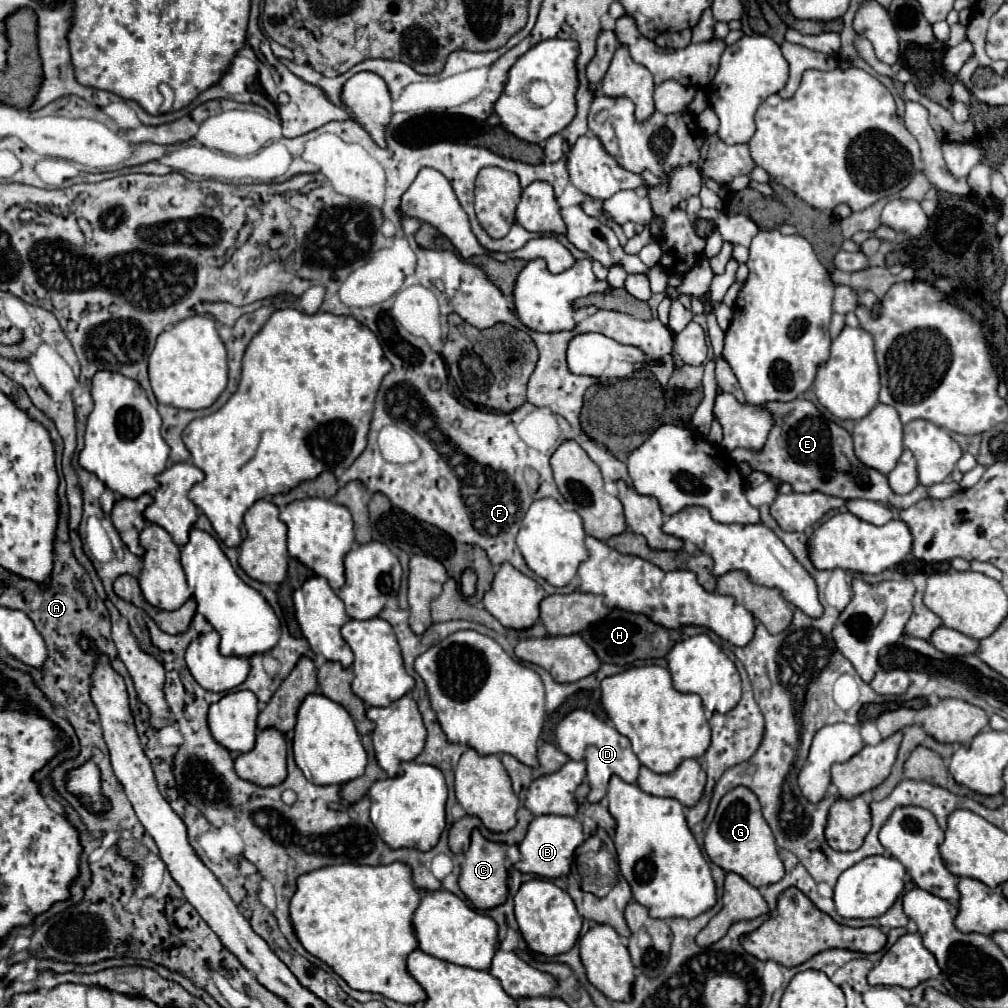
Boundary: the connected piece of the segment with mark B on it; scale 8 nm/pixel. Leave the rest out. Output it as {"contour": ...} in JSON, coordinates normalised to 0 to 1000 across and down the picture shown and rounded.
{"contour":[[[536,809],[530,811],[520,834],[516,836],[516,854],[510,858],[518,866],[530,866],[540,872],[552,872],[565,866],[569,844],[579,836],[577,816],[569,811],[556,811],[556,809]]]}

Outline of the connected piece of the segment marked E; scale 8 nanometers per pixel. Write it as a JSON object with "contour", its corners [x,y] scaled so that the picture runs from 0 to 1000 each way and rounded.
{"contour":[[[788,396],[782,400],[766,398],[756,402],[766,410],[768,422],[762,430],[762,438],[754,447],[746,445],[728,445],[724,453],[730,459],[742,459],[750,467],[758,467],[772,477],[784,479],[790,489],[808,489],[813,487],[817,491],[835,493],[835,495],[861,495],[869,499],[883,499],[891,507],[899,505],[913,495],[921,493],[921,483],[911,481],[901,491],[887,491],[881,483],[879,471],[855,461],[845,445],[845,432],[829,422],[827,418],[821,418],[806,398],[800,396]]]}

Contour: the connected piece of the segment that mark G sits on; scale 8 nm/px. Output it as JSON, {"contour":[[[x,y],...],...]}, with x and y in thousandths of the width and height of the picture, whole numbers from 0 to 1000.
{"contour":[[[730,781],[716,791],[698,830],[698,844],[706,856],[738,870],[748,880],[766,878],[778,870],[778,858],[772,850],[768,828],[756,811],[750,789],[740,781]]]}

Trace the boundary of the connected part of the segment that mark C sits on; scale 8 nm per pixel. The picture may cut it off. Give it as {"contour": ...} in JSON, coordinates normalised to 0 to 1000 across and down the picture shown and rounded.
{"contour":[[[470,822],[466,842],[452,848],[457,861],[456,874],[454,874],[456,882],[466,892],[466,896],[472,902],[476,902],[476,904],[494,900],[504,890],[504,878],[502,878],[504,862],[502,862],[502,856],[500,856],[502,854],[502,842],[504,842],[504,838],[500,838],[500,836],[488,836],[488,834],[480,832],[474,822]]]}

